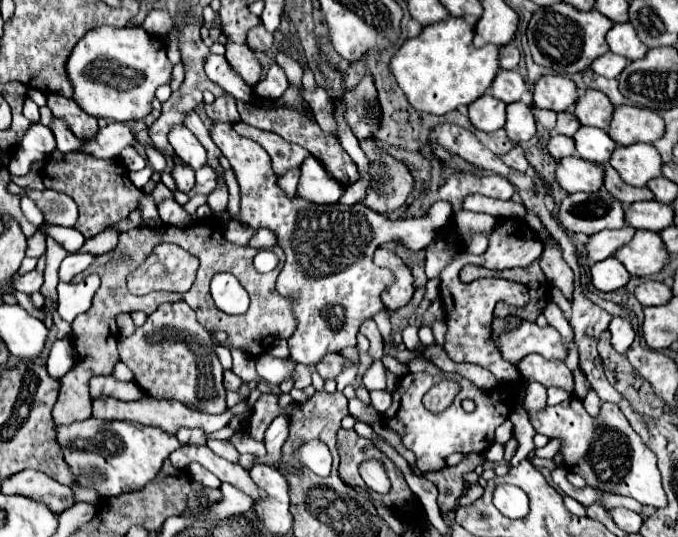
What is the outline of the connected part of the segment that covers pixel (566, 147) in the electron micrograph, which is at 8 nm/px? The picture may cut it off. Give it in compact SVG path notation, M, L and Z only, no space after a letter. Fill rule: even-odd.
M553 135L547 143L547 149L555 161L561 161L575 153L575 143L573 143L573 139L567 139L563 135Z

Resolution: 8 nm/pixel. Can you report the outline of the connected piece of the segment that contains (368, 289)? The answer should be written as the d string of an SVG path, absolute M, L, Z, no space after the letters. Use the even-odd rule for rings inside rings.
M213 123L209 133L213 143L229 159L241 187L239 215L215 213L215 217L221 221L235 219L253 229L267 227L275 231L281 249L285 249L287 259L277 277L277 291L291 301L291 309L297 319L297 329L287 339L291 357L297 363L309 365L317 363L329 351L339 353L343 347L355 345L359 325L383 309L379 293L395 281L389 269L373 265L373 251L392 239L401 239L399 233L411 233L411 241L425 241L425 245L429 245L435 231L449 223L453 215L451 203L437 201L423 217L393 221L363 203L351 207L341 203L323 207L299 201L299 197L289 201L289 197L279 189L277 177L271 169L271 159L259 143L237 135L229 123ZM355 223L357 229L361 229L359 237L367 239L365 243L363 239L357 241Z

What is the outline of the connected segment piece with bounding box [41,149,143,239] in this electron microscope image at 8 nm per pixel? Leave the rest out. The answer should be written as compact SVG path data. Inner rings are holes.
M57 149L54 152L47 160L46 173L41 174L43 183L47 189L63 191L73 197L79 207L75 229L79 229L85 239L99 235L107 227L125 219L131 209L139 207L139 199L143 193L129 181L127 169L121 159L93 159L83 153L64 154Z

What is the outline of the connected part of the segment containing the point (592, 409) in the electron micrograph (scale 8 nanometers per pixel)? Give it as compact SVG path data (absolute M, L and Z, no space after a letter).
M589 389L589 391L587 391L587 395L585 395L585 399L583 399L583 405L585 405L587 413L591 413L593 417L597 417L597 415L599 415L601 399L599 399L599 395L597 395L593 389Z

